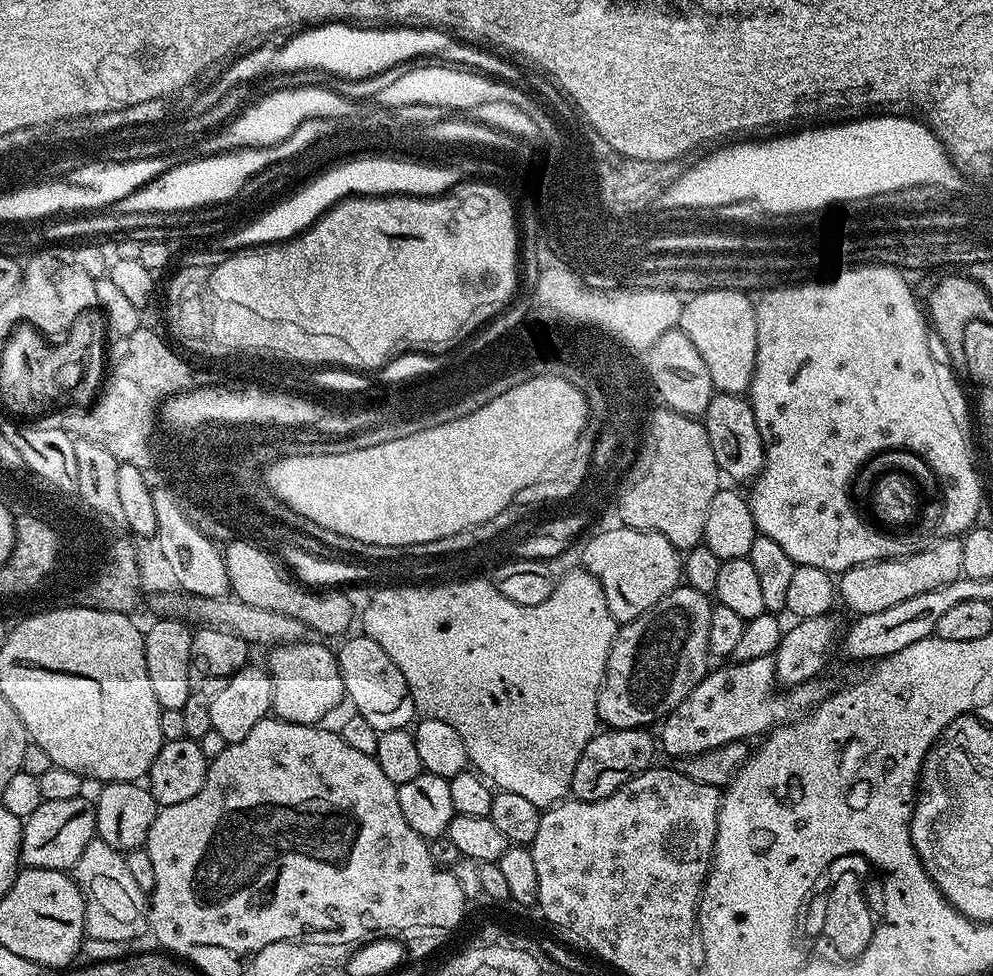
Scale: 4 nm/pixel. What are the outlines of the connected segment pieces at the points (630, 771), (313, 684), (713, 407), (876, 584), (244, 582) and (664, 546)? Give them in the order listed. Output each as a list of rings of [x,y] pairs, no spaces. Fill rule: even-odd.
[[[647,727],[608,728],[597,731],[592,741],[584,747],[572,775],[571,795],[577,800],[594,802],[614,794],[626,782],[630,782],[647,768],[653,767],[652,760],[658,753],[658,740]]]
[[[301,642],[298,644],[278,644],[275,645],[271,649],[272,652],[268,656],[268,664],[267,667],[270,669],[270,675],[272,678],[272,712],[275,713],[277,717],[281,720],[289,720],[290,722],[294,722],[295,724],[315,724],[319,725],[321,723],[320,720],[323,718],[324,715],[327,714],[327,712],[332,712],[335,710],[336,707],[339,706],[340,700],[341,704],[342,701],[345,699],[344,695],[344,683],[342,682],[342,674],[340,673],[340,667],[338,666],[338,662],[336,661],[336,653],[333,651],[333,649],[330,647],[327,648],[327,643],[324,642],[316,642],[320,644],[308,644],[309,642]]]
[[[716,392],[710,406],[706,406],[702,423],[714,450],[714,462],[718,462],[721,473],[737,485],[747,485],[764,469],[764,443],[758,434],[758,422],[754,418],[751,403],[735,392]]]
[[[962,539],[936,540],[932,545],[921,547],[909,556],[899,556],[893,560],[875,560],[869,564],[859,564],[847,568],[838,576],[838,600],[856,616],[878,614],[906,598],[926,594],[926,590],[938,590],[946,582],[954,582],[962,575]]]
[[[248,538],[235,539],[223,549],[231,595],[247,602],[249,606],[274,610],[274,614],[290,614],[290,618],[298,618],[305,629],[312,631],[313,628],[320,638],[343,637],[349,631],[347,628],[352,624],[352,604],[344,590],[313,590],[305,586],[289,575],[278,560],[276,565],[276,560],[270,553],[263,552],[258,545],[251,542]]]
[[[628,528],[615,531],[607,531],[605,535],[600,535],[597,539],[590,538],[583,541],[582,548],[584,553],[581,554],[580,560],[583,571],[589,574],[598,581],[602,586],[602,590],[606,594],[606,606],[610,606],[610,614],[617,620],[617,622],[627,622],[629,620],[637,620],[642,614],[646,614],[650,609],[658,604],[662,598],[666,598],[666,594],[670,594],[676,588],[681,587],[682,584],[682,552],[681,549],[675,548],[672,543],[662,535],[661,532],[643,532],[641,528]]]

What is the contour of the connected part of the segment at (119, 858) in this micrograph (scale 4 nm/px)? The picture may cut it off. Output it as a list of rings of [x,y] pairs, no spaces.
[[[94,838],[82,850],[82,858],[78,858],[74,869],[74,879],[84,896],[84,931],[87,939],[102,942],[135,942],[140,935],[148,932],[148,909],[146,894],[138,890],[138,882],[130,874],[130,866],[126,866],[126,855],[114,850],[114,846],[106,846],[98,838]]]

